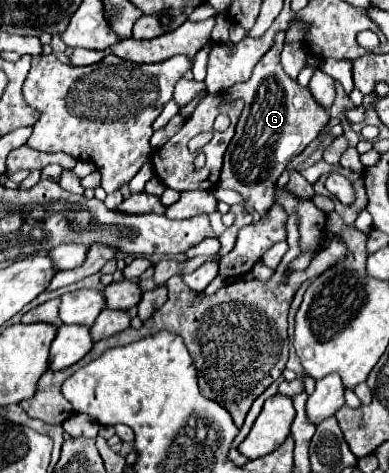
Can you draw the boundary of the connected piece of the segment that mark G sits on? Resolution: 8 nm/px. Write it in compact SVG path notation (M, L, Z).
M279 32L267 56L263 56L255 66L251 78L247 82L227 88L221 94L223 102L243 98L245 108L235 126L235 136L225 152L223 170L217 186L239 192L259 216L263 216L273 206L275 182L287 168L291 158L301 154L329 122L329 112L313 100L309 88L299 86L297 80L291 80L283 72L279 64L283 40L285 34Z

